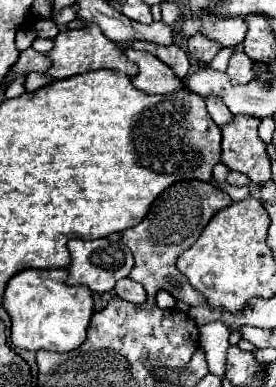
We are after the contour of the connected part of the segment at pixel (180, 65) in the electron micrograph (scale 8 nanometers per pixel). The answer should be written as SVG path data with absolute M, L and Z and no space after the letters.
M133 41L131 43L133 49L137 51L147 51L155 57L159 57L165 65L169 65L177 77L185 77L189 73L189 57L187 53L179 47L179 45L155 45L155 43L147 43L147 41Z

